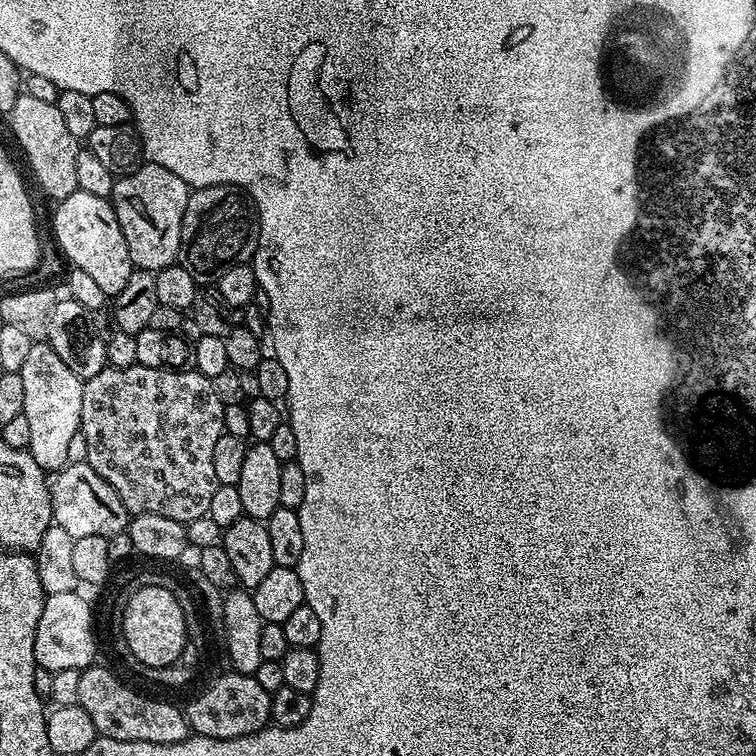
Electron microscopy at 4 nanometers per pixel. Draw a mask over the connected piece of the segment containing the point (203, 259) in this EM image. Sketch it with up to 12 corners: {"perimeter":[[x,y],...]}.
{"perimeter":[[233,184],[189,191],[178,263],[251,261],[260,216]]}

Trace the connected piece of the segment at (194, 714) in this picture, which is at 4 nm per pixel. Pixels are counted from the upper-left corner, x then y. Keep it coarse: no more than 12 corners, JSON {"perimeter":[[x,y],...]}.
{"perimeter":[[225,671],[184,708],[195,735],[263,732],[272,692]]}

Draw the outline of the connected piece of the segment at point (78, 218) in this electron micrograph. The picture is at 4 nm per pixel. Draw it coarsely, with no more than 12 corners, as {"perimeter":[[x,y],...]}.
{"perimeter":[[76,191],[52,232],[106,298],[134,271],[111,199]]}

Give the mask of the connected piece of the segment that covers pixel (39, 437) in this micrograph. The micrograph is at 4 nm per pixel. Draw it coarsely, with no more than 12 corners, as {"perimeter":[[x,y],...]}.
{"perimeter":[[46,342],[19,370],[28,453],[52,474],[69,463],[84,381]]}

